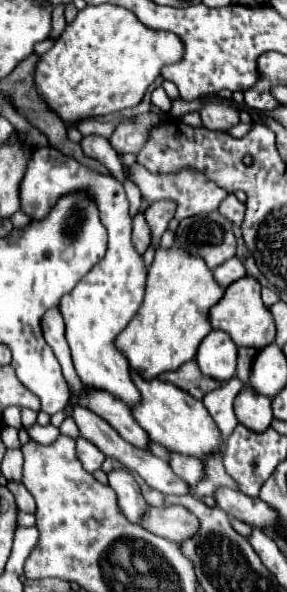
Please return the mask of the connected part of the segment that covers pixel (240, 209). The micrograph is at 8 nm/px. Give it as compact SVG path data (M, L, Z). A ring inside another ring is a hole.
M228 194L228 196L224 198L224 202L220 202L218 212L220 212L222 216L226 216L232 224L240 226L240 224L242 224L242 220L244 220L246 206L244 206L242 202L238 202L238 198L236 198L234 194Z

